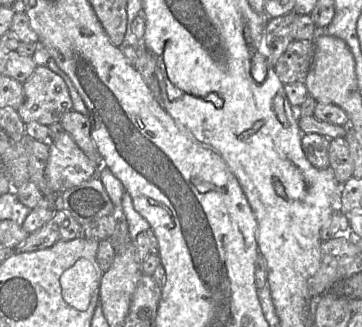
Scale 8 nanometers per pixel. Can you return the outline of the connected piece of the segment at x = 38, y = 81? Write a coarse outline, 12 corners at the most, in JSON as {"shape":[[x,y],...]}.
{"shape":[[37,66],[17,112],[26,124],[60,122],[73,108],[64,80]]}

